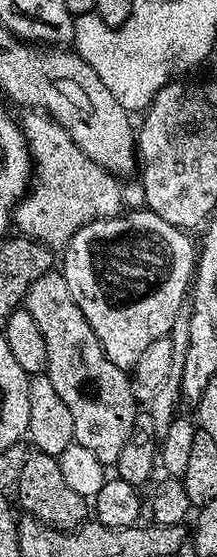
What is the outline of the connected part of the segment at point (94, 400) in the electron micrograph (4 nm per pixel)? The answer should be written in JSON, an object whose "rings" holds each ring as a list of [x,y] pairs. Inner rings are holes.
{"rings":[[[57,269],[50,270],[30,285],[24,308],[32,320],[36,320],[44,336],[48,348],[45,374],[52,380],[60,400],[68,404],[68,412],[72,412],[75,443],[88,448],[103,466],[113,467],[128,436],[132,436],[132,424],[140,413],[130,387],[129,373],[108,360],[104,348],[100,348],[100,340],[96,340],[88,320],[84,320],[84,312],[76,308],[76,300],[72,300],[72,292],[68,292],[68,284]]]}

